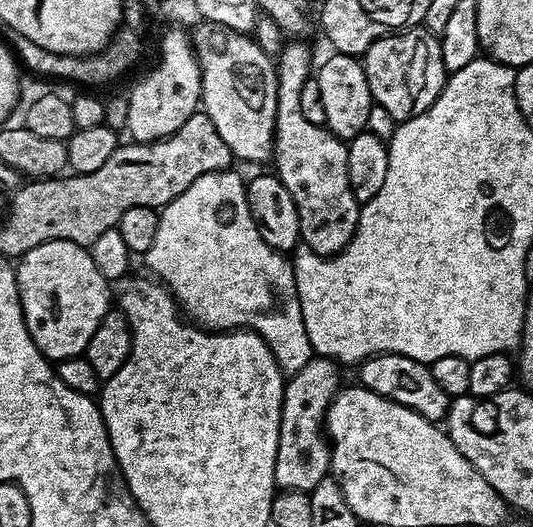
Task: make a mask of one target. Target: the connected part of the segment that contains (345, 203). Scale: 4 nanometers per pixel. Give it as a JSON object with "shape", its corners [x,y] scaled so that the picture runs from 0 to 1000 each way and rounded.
{"shape":[[[544,76],[531,85],[529,102],[518,112],[518,131],[522,173],[510,315],[548,370],[548,387],[555,387],[565,465],[595,482],[625,486],[660,455],[675,397],[668,372],[660,372],[660,349],[653,349],[651,271],[610,239],[582,233],[570,213],[563,213],[563,173],[585,146],[582,95],[567,76]]]}

